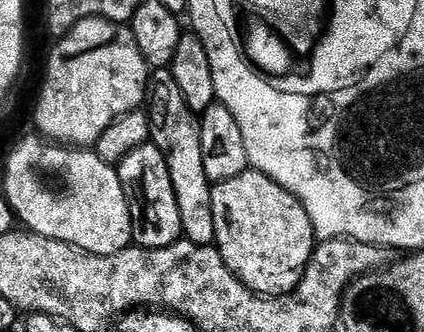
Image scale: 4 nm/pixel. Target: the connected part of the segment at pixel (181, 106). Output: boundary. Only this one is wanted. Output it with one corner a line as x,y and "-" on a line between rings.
169,73
162,74
158,78
158,87
153,87
152,98
158,101
158,110
166,119
162,122
162,130
166,133
166,146
168,151
168,165
170,167
170,179
174,182
174,193
178,195
178,207
182,209
182,220
184,223
184,234
191,242
197,242
199,246
211,245
214,238
214,214
210,211
210,182
208,177
208,158
202,155
204,150
204,134
194,123
192,110
187,105
187,100
182,94
180,87

